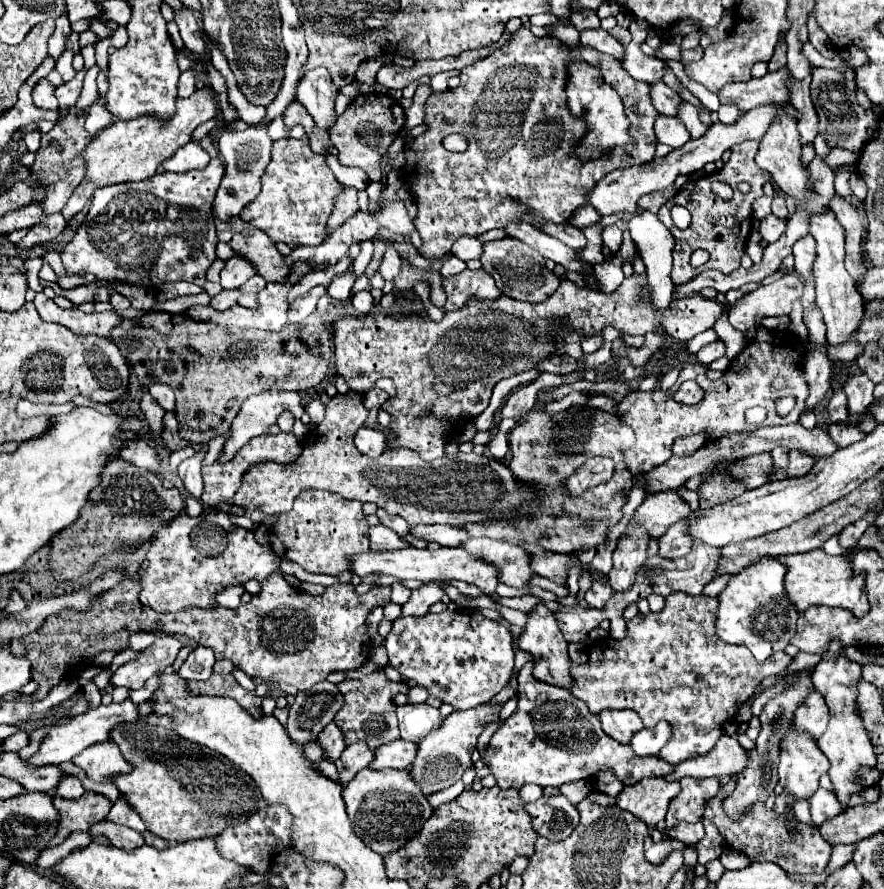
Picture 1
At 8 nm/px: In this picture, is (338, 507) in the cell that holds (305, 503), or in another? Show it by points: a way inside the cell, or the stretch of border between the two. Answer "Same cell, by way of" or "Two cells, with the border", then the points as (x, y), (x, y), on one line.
Same cell, by way of (321, 506)

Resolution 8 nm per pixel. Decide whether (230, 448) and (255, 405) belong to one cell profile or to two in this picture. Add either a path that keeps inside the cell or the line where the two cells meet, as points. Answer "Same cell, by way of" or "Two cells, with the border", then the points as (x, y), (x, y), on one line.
Same cell, by way of (251, 427)

